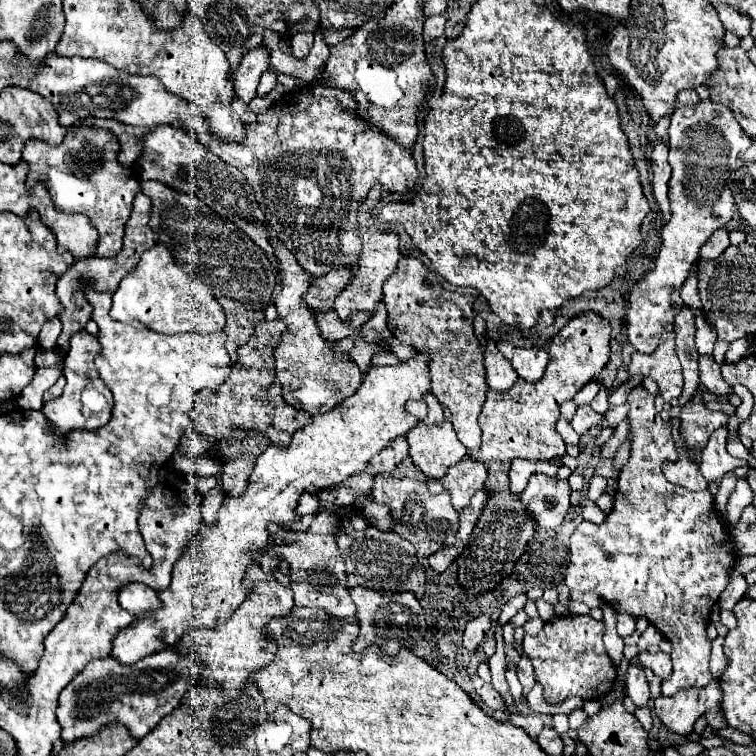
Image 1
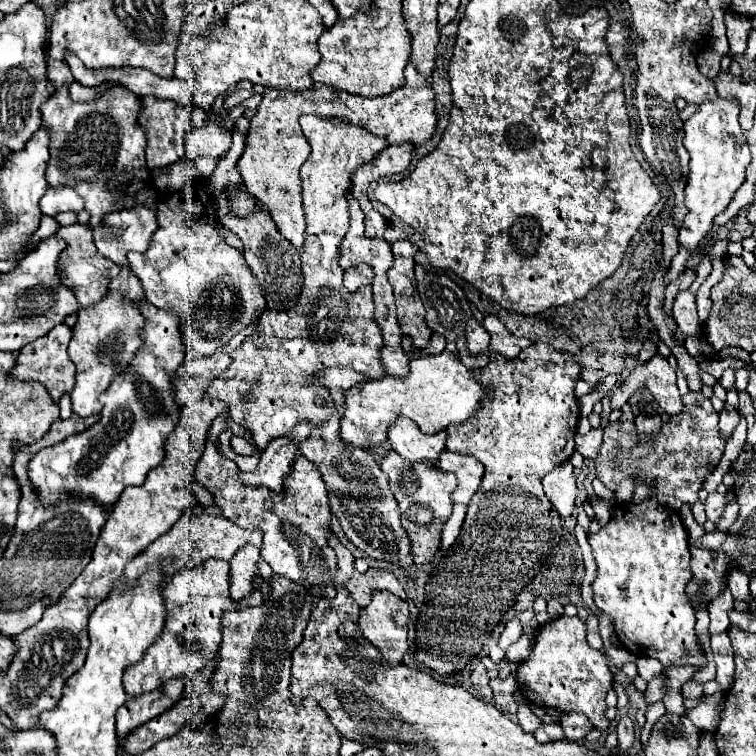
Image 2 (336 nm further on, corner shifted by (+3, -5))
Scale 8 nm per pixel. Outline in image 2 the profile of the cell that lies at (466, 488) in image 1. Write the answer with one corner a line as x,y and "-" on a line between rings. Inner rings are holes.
442,451
438,463
444,473
454,473
458,479
458,487
452,493
452,501
466,505
480,487
480,481
484,477
484,465
476,457
466,457
448,451

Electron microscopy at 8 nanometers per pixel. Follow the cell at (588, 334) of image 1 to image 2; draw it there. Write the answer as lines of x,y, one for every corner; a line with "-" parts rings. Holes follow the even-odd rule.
538,341
538,343
530,345
530,347
526,347
516,359
506,359
504,355
490,351
490,361
488,361
488,365
486,365
486,367
480,367
478,373
476,373
478,383
480,383
482,387
488,387
488,391
492,393
488,399
482,401
482,415
476,415
476,413
474,413
474,415
470,415
466,421
454,423
454,425
450,425
450,427
446,429
446,431
448,431
446,451
452,451
452,453
456,451
456,453
462,453
462,455
472,455
472,457
476,457
478,461
482,459
482,465
484,465
484,469
486,469
484,479
482,479
482,485
478,487
478,493
474,493
472,503
468,505
468,517
466,517
464,523
484,523
484,525
494,525
494,527
508,527
508,531
518,531
518,529
526,529
526,525
528,525
528,515
542,513
542,501
550,501
550,499
546,497
544,489
542,489
542,477
544,477
550,469
554,469
556,465
560,465
562,461
568,461
568,459
572,457
572,453
574,453
576,419
578,419
578,415
580,415
578,403
576,403
576,399
574,399
574,385
576,385
576,381
580,379
580,373
582,373
582,367
574,361
574,355
572,355
572,353
562,351
562,349
554,349
552,345
542,343
542,341

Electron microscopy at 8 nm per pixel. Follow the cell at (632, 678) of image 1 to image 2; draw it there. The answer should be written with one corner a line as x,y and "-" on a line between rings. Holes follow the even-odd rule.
622,715
616,725
616,731
618,731
618,749
628,751
634,743
634,721
628,715

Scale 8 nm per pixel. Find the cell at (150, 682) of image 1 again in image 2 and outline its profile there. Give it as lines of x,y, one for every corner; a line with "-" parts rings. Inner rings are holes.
210,559
200,565
188,565
176,573
164,589
166,597
166,625
162,635
146,649
142,661
128,667
124,673
124,689
130,697
140,697
148,691
162,687
170,679
190,679
214,661
218,655
218,645
222,641
220,617
224,611
236,609
228,591
228,571
230,563
222,559

